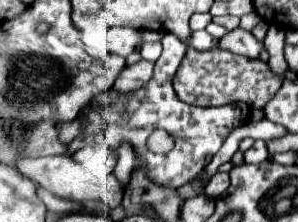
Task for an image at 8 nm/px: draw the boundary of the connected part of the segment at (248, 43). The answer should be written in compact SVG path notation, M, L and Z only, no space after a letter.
M242 28L230 30L224 38L220 38L218 46L224 50L230 50L234 54L246 56L246 58L258 58L260 50L264 48L264 44L260 40L256 40L252 32L242 30Z

